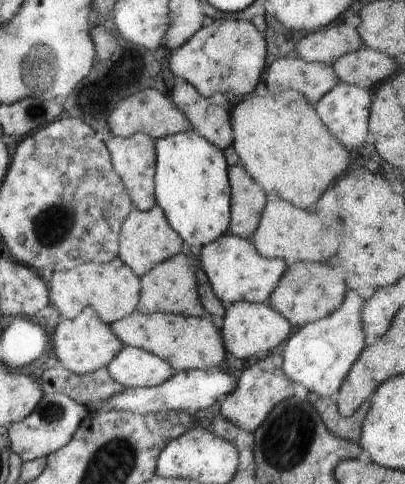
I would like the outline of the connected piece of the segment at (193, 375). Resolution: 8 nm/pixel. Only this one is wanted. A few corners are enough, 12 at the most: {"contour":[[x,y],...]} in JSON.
{"contour":[[222,364],[176,371],[108,400],[138,415],[194,415],[236,389]]}

